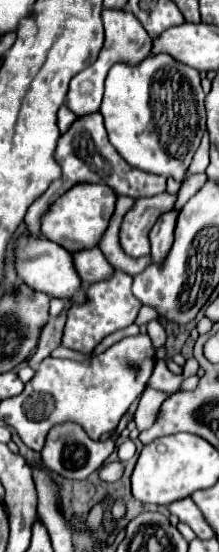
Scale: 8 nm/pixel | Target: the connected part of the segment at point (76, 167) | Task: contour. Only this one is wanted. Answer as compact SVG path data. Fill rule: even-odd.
M101 113L79 117L69 127L69 131L59 137L57 147L55 147L55 161L61 167L61 177L57 181L53 181L53 185L49 185L49 189L29 207L29 211L25 215L25 223L27 223L29 235L33 235L33 237L41 235L39 233L39 221L41 221L43 213L49 209L49 205L57 197L61 197L67 189L71 189L75 183L101 183L101 185L109 185L117 195L127 195L131 199L153 197L153 195L159 195L161 191L165 191L165 177L149 175L149 173L145 173L141 169L133 169L117 153L117 149L113 149L113 145L109 145Z

